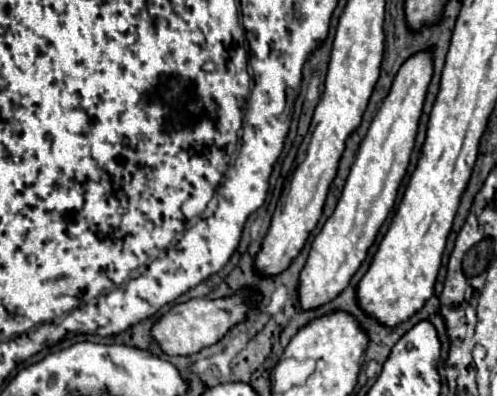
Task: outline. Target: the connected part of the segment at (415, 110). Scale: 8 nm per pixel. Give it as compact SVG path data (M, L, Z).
M417 53L399 69L389 95L385 97L367 131L367 137L363 139L363 145L359 147L337 209L313 241L309 259L301 271L299 303L303 309L319 307L339 295L349 285L359 265L365 261L367 249L373 245L379 227L395 205L397 189L409 165L409 155L415 143L417 123L431 75L433 61L429 53Z

